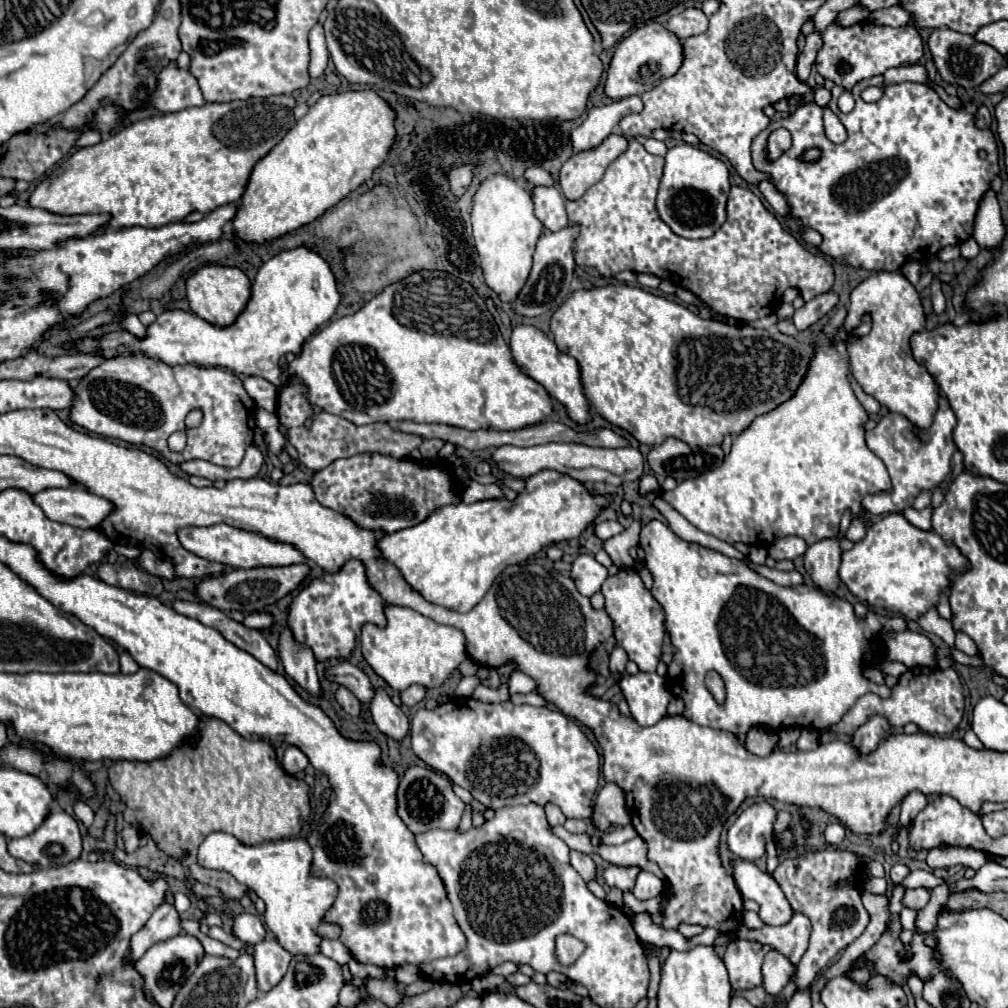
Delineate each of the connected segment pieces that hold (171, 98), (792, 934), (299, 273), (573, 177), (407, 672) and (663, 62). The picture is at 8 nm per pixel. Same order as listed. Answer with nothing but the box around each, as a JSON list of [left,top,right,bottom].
[[152,63,206,113],[736,913,812,967],[80,245,342,385],[560,135,628,201],[360,605,466,691],[604,23,682,99]]

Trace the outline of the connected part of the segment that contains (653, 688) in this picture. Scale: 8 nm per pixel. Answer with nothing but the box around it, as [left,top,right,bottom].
[620,673,672,725]

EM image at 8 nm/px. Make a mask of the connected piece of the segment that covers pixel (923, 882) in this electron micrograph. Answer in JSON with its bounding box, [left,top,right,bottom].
[900,871,944,889]

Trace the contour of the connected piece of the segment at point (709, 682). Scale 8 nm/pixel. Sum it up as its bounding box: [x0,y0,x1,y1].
[706,671,724,703]

